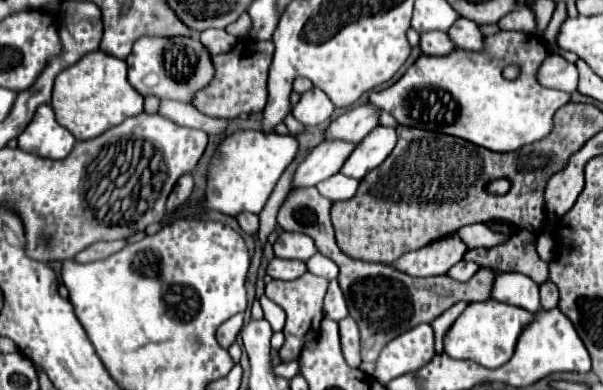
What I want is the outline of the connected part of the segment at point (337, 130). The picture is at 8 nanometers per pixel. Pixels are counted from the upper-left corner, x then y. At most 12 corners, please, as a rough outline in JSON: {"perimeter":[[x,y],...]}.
{"perimeter":[[360,105],[336,117],[324,141],[360,143],[376,125],[378,111]]}

